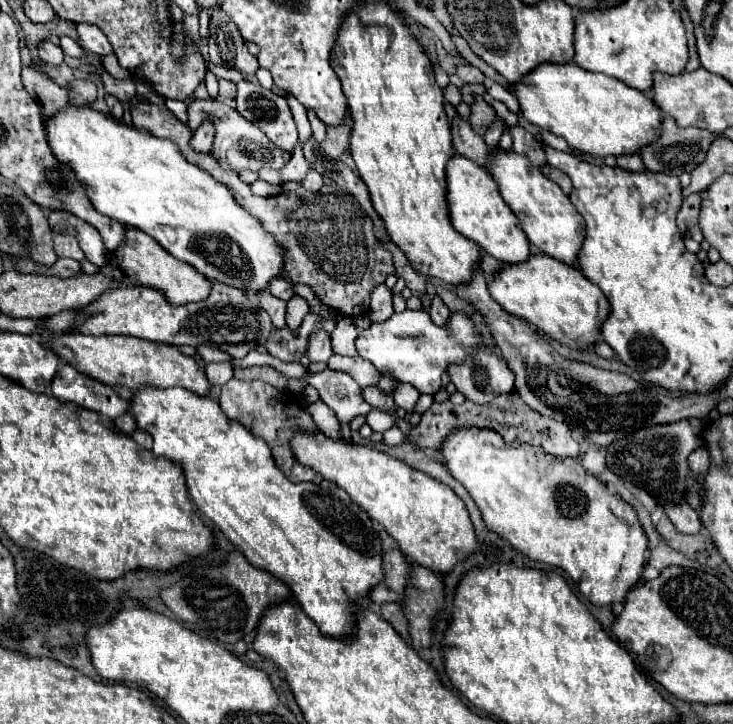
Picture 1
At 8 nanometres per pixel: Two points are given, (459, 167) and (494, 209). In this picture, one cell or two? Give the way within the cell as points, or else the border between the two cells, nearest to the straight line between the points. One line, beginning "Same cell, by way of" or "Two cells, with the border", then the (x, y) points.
Same cell, by way of (464, 189)

